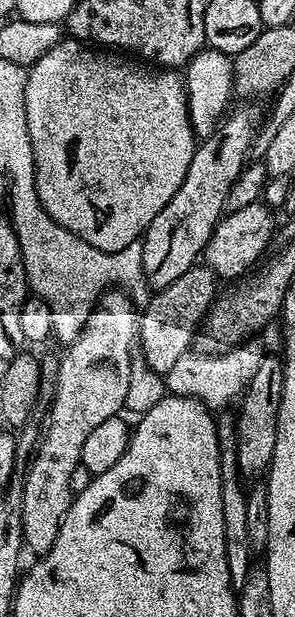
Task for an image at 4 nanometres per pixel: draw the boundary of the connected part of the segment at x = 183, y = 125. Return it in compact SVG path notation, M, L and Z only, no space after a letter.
M70 37L60 38L59 43L53 45L53 49L49 49L49 53L45 53L45 57L41 57L27 68L25 113L29 125L29 141L33 145L33 157L35 158L35 188L45 213L49 213L49 217L53 217L53 221L57 221L57 225L69 229L69 233L77 233L77 237L81 237L81 241L89 241L89 245L93 245L93 249L102 251L120 251L142 240L153 217L157 217L157 213L161 213L161 209L165 209L165 205L169 205L173 193L177 193L177 189L181 189L181 181L185 181L185 173L189 173L189 161L193 161L193 153L197 146L195 131L199 137L206 137L214 133L217 124L224 118L225 112L228 110L227 102L233 99L235 69L232 56L204 49L193 56L185 68L185 74L187 74L187 87L183 84L183 79L179 76L182 74L178 70L148 65L146 62L136 61L126 54L116 53L111 49L96 49L94 46Z

